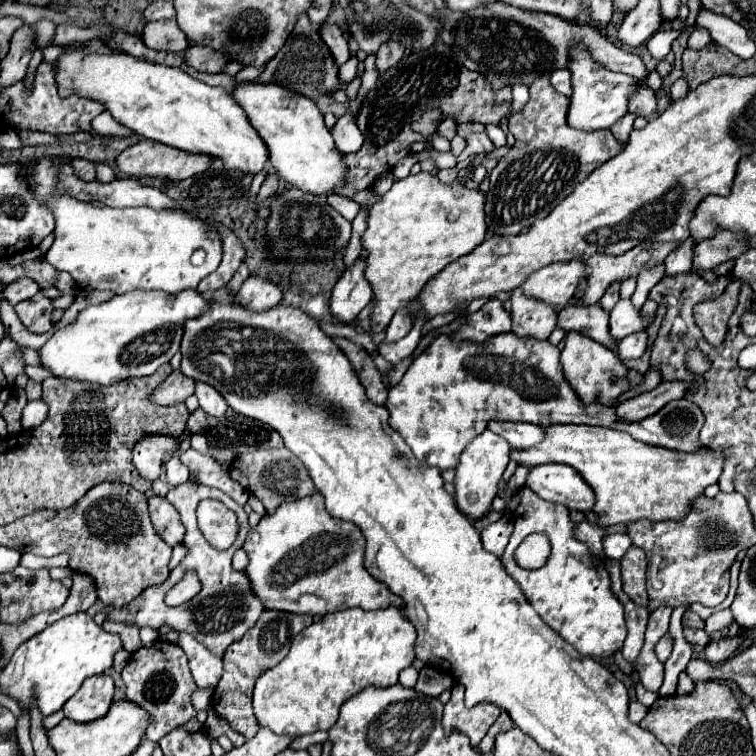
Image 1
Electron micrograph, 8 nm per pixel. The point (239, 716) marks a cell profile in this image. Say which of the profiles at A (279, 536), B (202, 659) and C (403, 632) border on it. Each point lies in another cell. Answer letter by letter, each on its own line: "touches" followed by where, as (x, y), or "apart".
A: touches (289, 612)
B: touches (221, 673)
C: touches (271, 668)

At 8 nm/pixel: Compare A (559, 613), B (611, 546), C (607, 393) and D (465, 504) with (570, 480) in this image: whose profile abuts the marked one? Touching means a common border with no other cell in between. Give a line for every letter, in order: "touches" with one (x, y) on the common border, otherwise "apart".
A: touches (543, 498)
B: apart
C: apart
D: apart

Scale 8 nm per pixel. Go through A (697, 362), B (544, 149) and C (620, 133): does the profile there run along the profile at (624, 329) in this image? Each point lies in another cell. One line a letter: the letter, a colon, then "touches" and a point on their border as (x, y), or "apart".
A: apart
B: apart
C: apart

